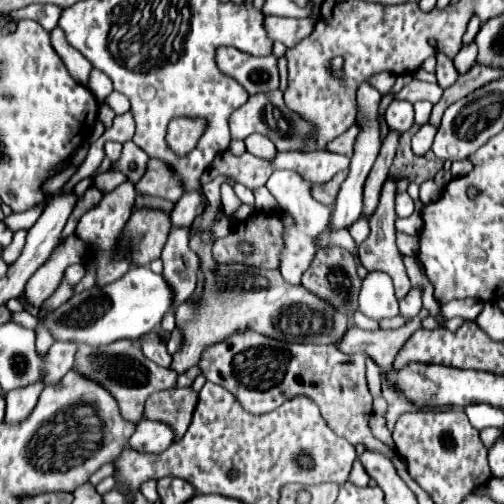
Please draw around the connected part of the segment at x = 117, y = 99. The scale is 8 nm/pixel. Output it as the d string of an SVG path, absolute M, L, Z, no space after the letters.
M112 91L102 103L106 103L116 115L126 113L126 111L130 109L130 101L128 101L128 97L126 97L124 93L118 93L118 91Z

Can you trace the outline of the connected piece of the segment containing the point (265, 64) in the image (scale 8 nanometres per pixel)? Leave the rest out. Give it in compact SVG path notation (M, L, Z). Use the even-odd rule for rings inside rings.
M218 47L216 65L222 73L234 77L250 95L278 89L276 57L254 57L234 47Z

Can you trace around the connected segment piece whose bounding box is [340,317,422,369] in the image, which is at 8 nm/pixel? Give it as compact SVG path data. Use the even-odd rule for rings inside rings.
M414 317L406 321L398 329L376 329L376 331L364 331L358 327L350 327L348 335L344 335L344 343L340 343L340 351L344 353L366 353L370 355L382 369L392 367L398 351L402 345L418 331L422 329L420 317Z

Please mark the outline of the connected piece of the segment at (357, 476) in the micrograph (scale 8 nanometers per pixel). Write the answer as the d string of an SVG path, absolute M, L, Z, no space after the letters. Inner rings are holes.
M354 461L354 467L352 467L352 471L350 471L348 481L354 483L354 485L358 485L358 487L368 487L370 477L368 477L368 473L366 473L366 469L362 467L360 461Z

